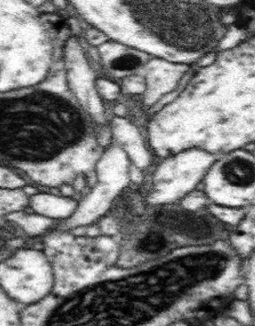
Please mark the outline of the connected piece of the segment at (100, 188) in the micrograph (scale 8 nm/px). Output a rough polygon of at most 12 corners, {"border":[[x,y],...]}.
{"border":[[116,143],[96,162],[96,185],[71,216],[54,220],[26,249],[52,233],[93,225],[126,189],[131,161]]}

